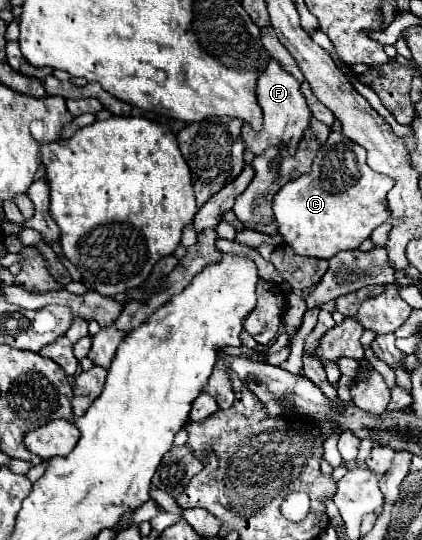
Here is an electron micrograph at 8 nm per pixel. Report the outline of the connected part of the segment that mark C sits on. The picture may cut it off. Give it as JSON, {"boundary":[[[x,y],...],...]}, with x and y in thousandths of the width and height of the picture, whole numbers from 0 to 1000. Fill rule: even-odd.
{"boundary":[[[787,243],[777,261],[758,272],[739,302],[739,317],[730,324],[716,324],[678,339],[649,361],[645,387],[649,387],[649,402],[654,402],[673,450],[692,457],[697,469],[720,476],[749,476],[749,480],[787,480],[806,465],[848,461],[848,454],[867,446],[896,417],[919,409],[924,394],[919,394],[915,361],[929,350],[929,343],[934,335],[924,335],[924,328],[905,328],[900,320],[886,320],[867,306],[867,280],[853,269],[834,265],[806,243]]]}

